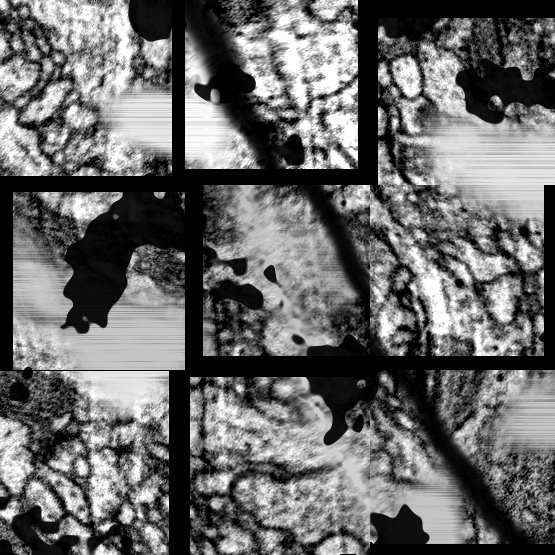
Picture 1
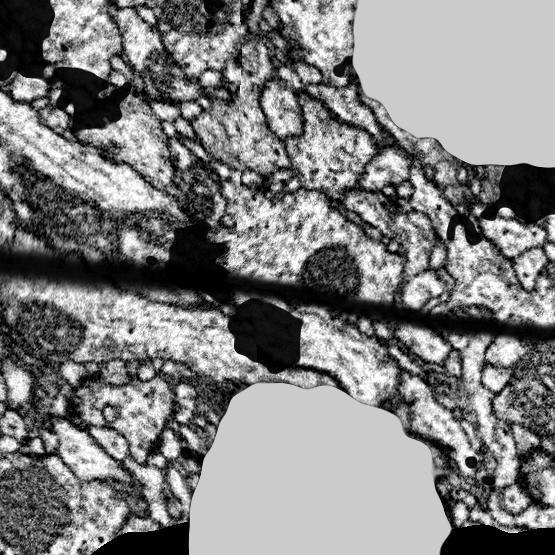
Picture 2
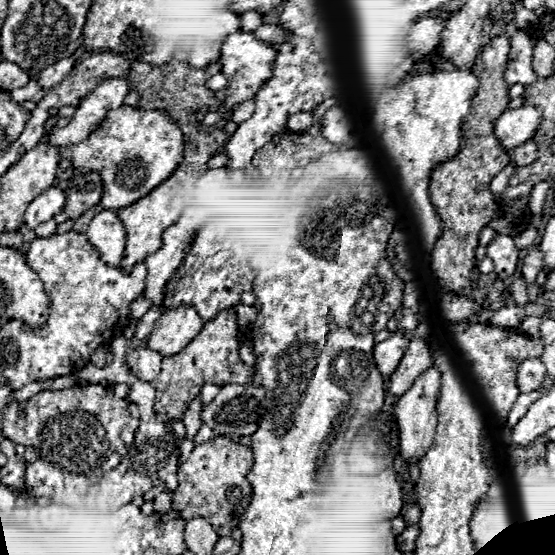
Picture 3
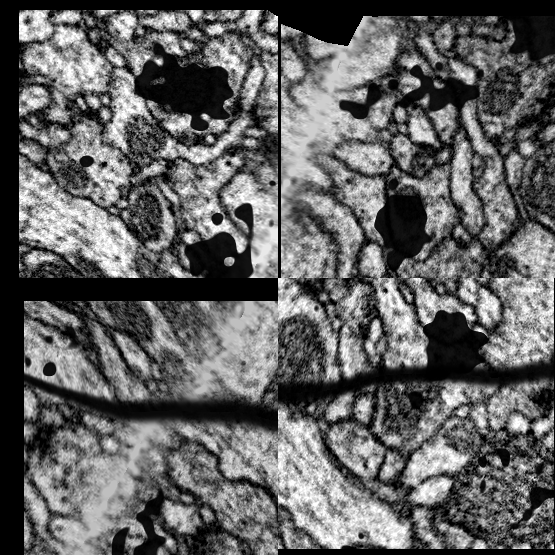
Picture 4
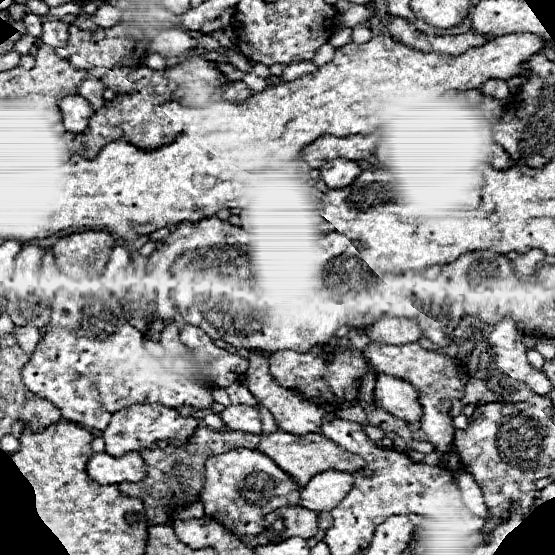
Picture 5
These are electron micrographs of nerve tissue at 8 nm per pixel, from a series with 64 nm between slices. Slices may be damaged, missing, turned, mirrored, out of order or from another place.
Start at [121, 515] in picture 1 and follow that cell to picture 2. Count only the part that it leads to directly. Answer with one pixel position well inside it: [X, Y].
[170, 446]

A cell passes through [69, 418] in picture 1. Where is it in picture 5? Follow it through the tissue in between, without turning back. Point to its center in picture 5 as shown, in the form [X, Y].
[360, 33]

